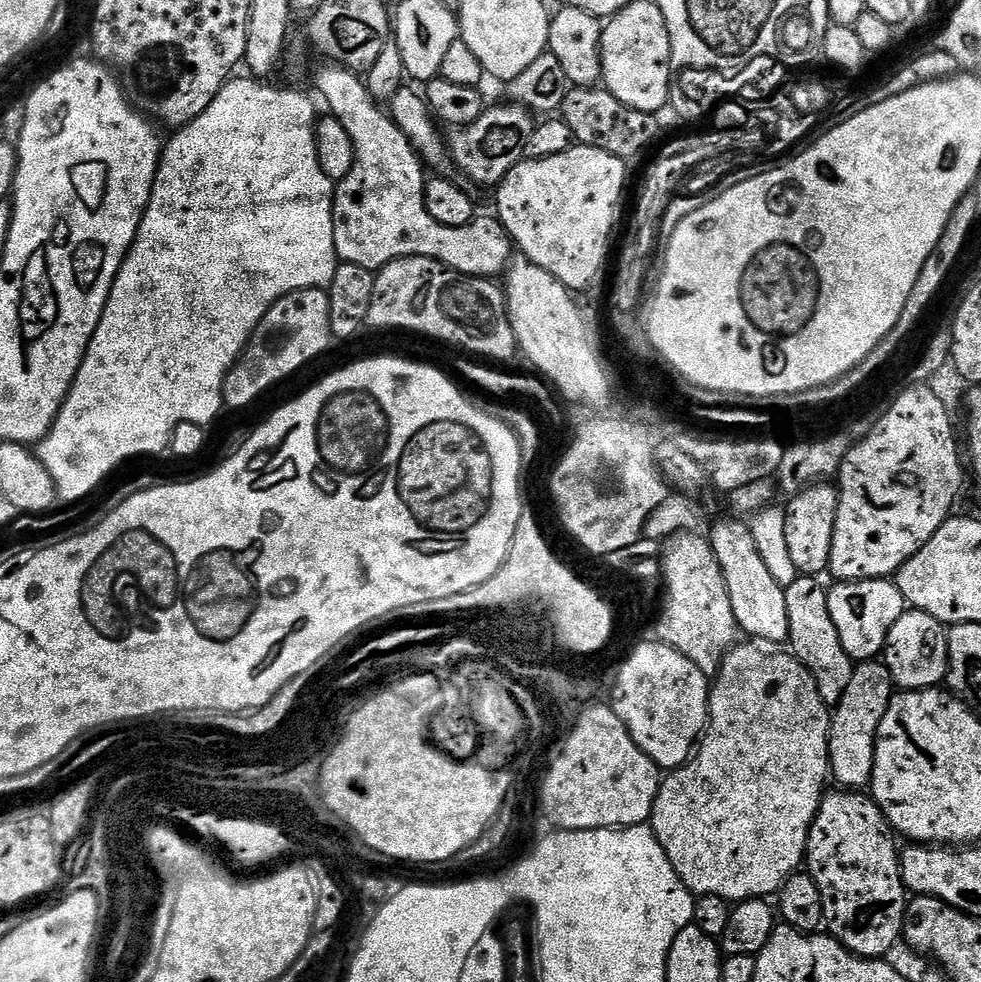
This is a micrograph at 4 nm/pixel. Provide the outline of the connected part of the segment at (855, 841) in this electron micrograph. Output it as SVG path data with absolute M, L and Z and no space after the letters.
M835 790L836 792L829 791L827 795L825 795L824 799L820 802L820 808L816 811L816 817L814 818L814 822L812 823L812 829L810 830L810 834L808 835L808 850L806 853L806 872L807 875L812 876L814 878L814 882L818 886L818 890L822 894L822 906L824 907L824 922L827 928L827 931L831 933L831 935L835 936L837 940L840 941L844 947L850 949L855 956L862 956L865 958L884 958L889 954L888 951L891 950L892 947L895 946L896 943L901 943L903 934L904 934L904 917L908 911L908 902L910 899L910 893L907 888L904 886L904 875L900 872L900 858L902 855L901 849L898 847L896 849L896 840L897 837L894 835L894 829L891 824L888 823L888 819L884 816L884 811L877 806L876 801L872 799L871 795L865 794L860 790Z

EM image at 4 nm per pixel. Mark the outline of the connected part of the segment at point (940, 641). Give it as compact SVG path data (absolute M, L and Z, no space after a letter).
M906 610L888 635L882 653L883 663L887 664L892 683L900 690L919 690L943 685L948 679L950 646L948 645L949 625L942 623L925 612Z

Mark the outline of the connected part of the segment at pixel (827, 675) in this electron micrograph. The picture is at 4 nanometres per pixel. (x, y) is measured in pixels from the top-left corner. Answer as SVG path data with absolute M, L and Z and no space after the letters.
M800 574L789 588L784 589L786 614L790 614L787 643L792 655L802 661L816 679L818 694L824 699L824 703L834 706L842 698L842 694L846 694L846 686L850 686L854 662L850 654L846 654L842 638L838 638L838 626L834 626L834 618L830 618L828 588L820 585L820 582L817 577Z

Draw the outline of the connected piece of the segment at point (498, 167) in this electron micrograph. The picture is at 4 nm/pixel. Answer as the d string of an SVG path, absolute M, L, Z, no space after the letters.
M503 102L497 108L489 107L473 124L451 127L446 134L448 152L470 179L484 186L496 186L506 174L525 157L524 152L538 123L532 109L523 104Z

